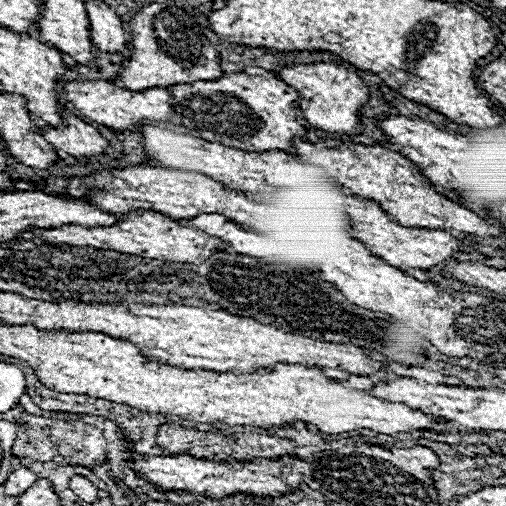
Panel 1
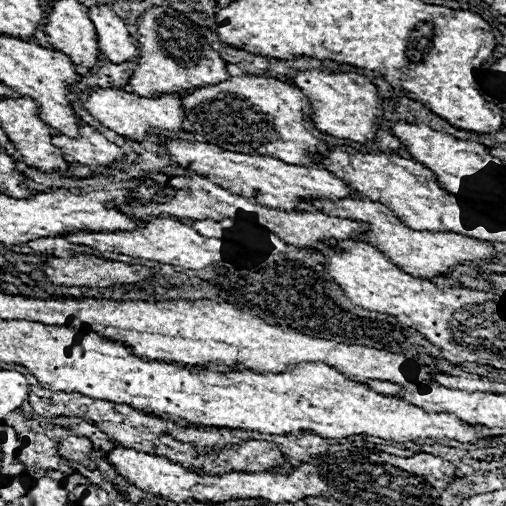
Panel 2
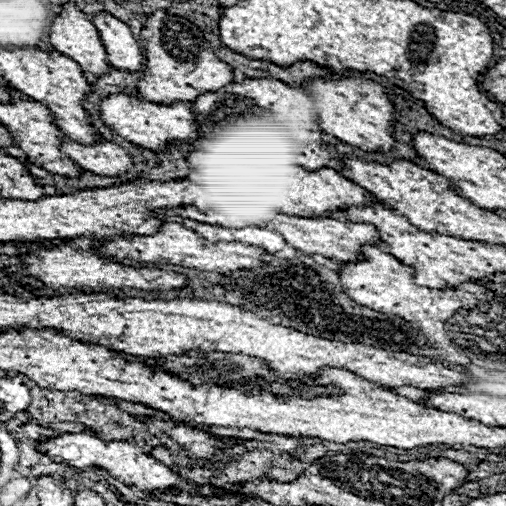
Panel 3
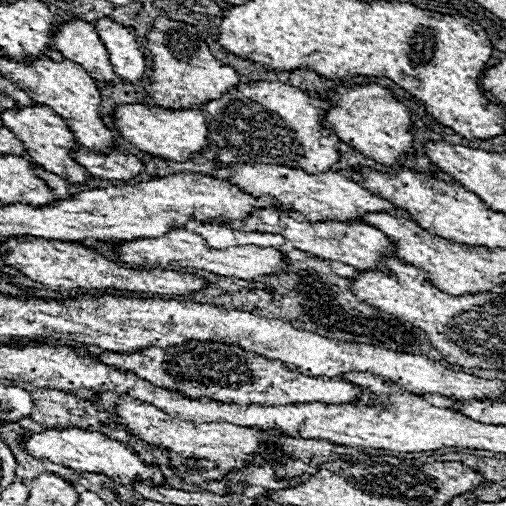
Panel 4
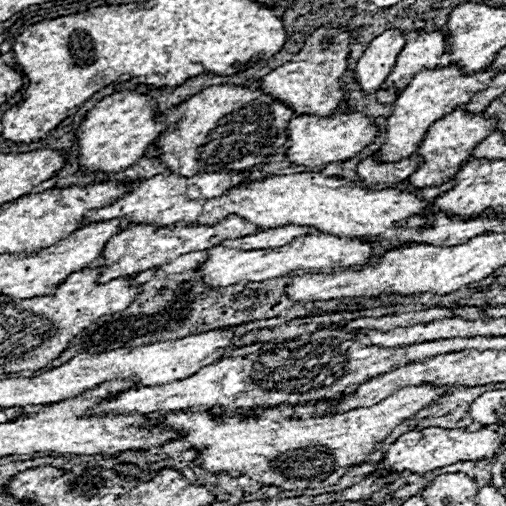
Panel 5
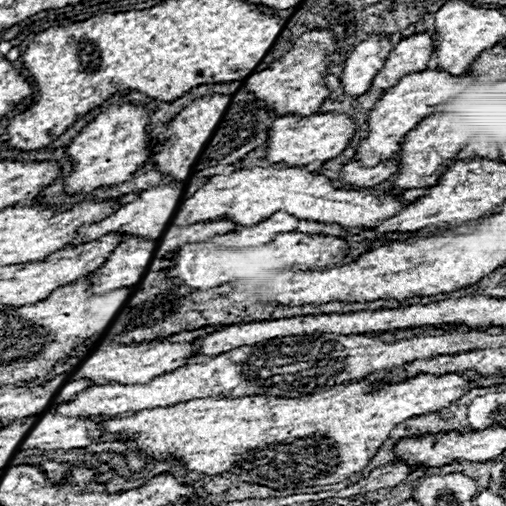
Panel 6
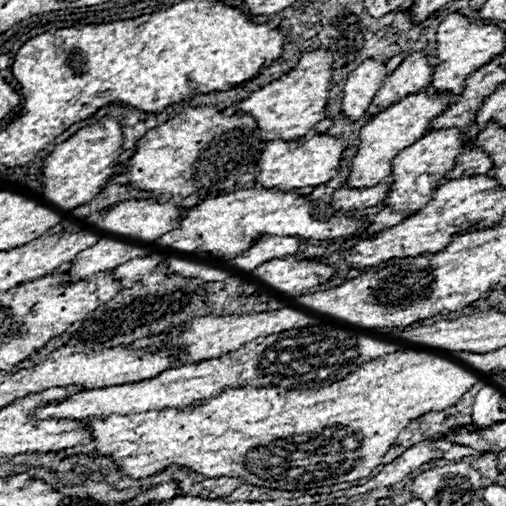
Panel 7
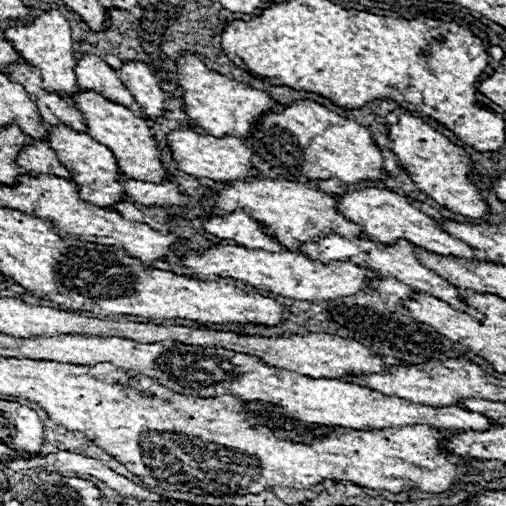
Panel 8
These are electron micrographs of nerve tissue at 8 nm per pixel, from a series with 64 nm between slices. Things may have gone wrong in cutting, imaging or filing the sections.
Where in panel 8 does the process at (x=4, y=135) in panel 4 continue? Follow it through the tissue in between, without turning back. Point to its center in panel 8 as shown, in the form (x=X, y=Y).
(x=37, y=158)

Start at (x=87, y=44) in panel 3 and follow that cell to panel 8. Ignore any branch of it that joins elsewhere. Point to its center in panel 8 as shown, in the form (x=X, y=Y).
(x=94, y=75)

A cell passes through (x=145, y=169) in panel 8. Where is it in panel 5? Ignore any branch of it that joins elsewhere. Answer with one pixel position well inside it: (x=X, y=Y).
(x=431, y=94)

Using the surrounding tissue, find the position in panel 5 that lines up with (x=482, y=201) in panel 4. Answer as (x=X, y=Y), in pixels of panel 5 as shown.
(x=23, y=201)

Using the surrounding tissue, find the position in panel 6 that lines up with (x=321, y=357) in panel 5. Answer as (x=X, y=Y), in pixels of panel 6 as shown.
(x=315, y=353)

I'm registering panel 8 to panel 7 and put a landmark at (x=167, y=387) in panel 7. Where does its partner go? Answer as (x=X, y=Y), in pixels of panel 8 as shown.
(x=342, y=396)

